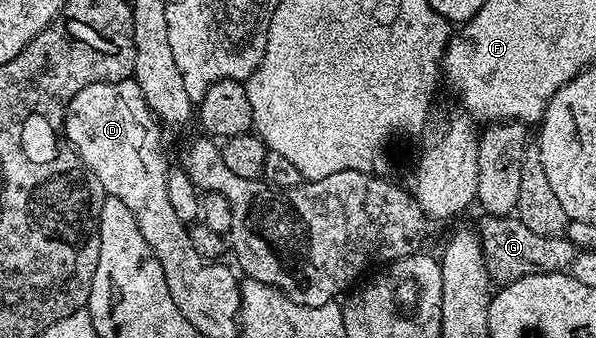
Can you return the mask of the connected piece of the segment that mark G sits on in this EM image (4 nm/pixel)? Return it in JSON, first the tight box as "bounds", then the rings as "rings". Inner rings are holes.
{"bounds":[476,214,576,284],"rings":[[[486,214],[479,220],[478,226],[476,225],[476,233],[482,245],[491,283],[494,284],[515,282],[524,276],[569,271],[576,253],[576,248],[565,236],[540,236],[516,216]]]}

